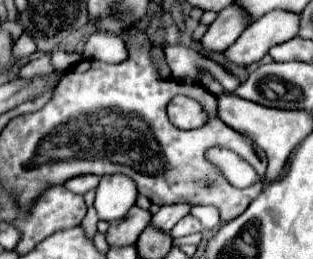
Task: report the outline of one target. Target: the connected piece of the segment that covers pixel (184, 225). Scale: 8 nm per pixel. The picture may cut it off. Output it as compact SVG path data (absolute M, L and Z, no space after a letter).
M185 216L185 218L181 218L181 220L173 226L171 236L173 236L173 238L181 238L181 236L187 236L187 234L195 234L195 232L199 232L199 230L203 230L203 228L201 228L201 222L199 222L197 218L193 218L193 216Z

